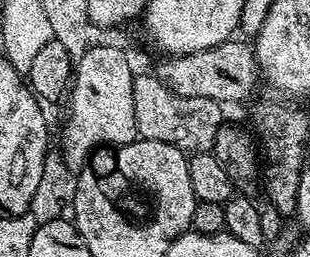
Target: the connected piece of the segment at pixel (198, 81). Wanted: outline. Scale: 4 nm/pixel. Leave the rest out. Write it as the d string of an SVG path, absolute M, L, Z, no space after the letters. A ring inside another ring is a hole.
M240 39L223 41L217 47L209 47L205 51L193 51L192 53L181 53L178 56L164 56L164 61L160 63L157 76L177 95L186 97L196 97L197 99L213 99L220 103L227 101L243 101L255 89L255 84L260 84L261 74L259 64L255 62L255 51L250 44L247 45Z

